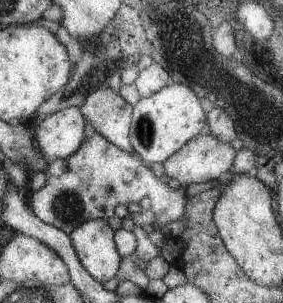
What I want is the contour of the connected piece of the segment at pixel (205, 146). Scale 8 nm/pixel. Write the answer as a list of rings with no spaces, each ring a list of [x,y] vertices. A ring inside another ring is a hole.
[[[206,130],[190,140],[181,150],[168,158],[163,165],[166,169],[166,175],[177,180],[182,188],[187,188],[192,183],[200,184],[212,181],[218,183],[224,175],[231,172],[236,154],[237,152],[234,151],[230,143],[218,140]]]

